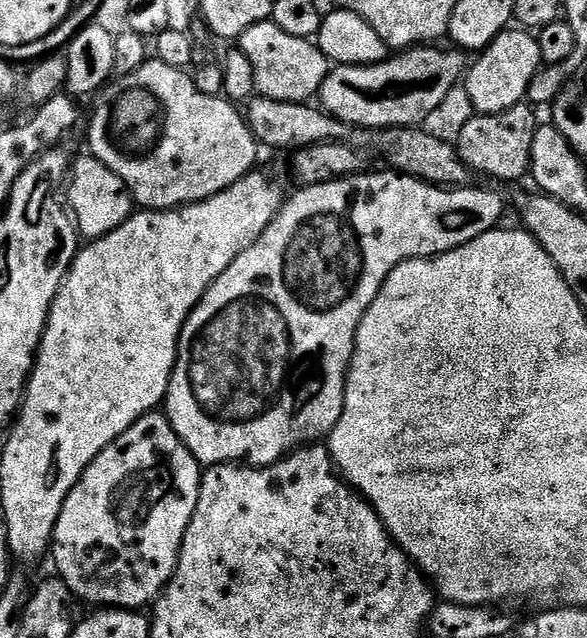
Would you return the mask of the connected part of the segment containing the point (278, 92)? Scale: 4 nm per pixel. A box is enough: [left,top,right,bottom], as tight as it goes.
[240,20,332,104]

